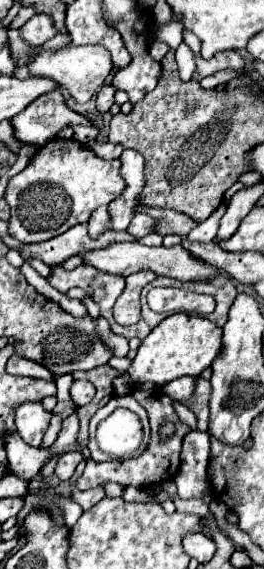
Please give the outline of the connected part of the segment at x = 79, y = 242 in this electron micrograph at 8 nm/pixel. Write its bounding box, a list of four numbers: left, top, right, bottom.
[22,225,126,265]

